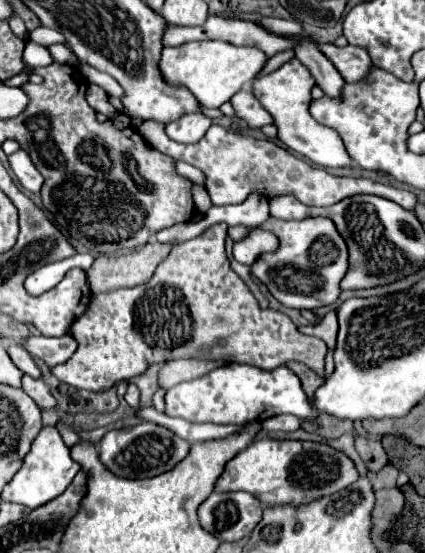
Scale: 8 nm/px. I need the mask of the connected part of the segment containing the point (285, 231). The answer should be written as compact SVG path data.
M269 216L267 222L259 224L257 228L267 230L279 238L279 248L261 254L251 266L253 276L269 288L275 300L287 308L297 310L317 310L321 306L331 306L337 302L341 294L339 282L349 268L349 252L345 240L329 218L315 216L303 220L281 220Z

